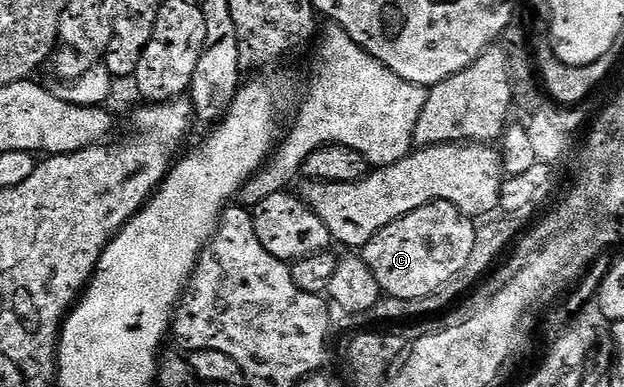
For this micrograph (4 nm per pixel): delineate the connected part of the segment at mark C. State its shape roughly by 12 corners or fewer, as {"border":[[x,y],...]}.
{"border":[[427,203],[362,249],[387,298],[430,297],[464,268],[477,224]]}

